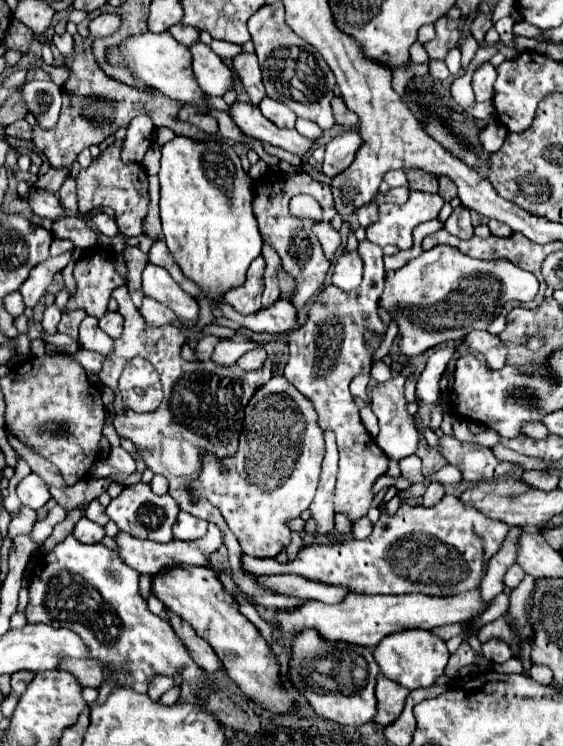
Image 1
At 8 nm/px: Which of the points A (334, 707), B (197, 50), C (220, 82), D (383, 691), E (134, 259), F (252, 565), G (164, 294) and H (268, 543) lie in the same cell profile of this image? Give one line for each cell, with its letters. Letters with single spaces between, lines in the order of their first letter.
A
B C
D
E
F
G
H

